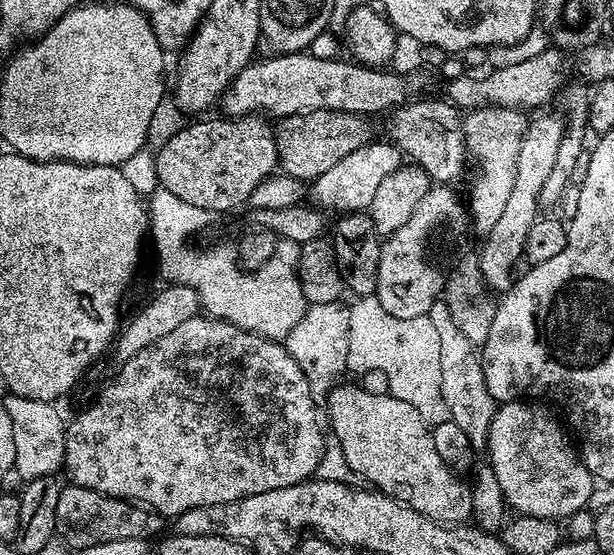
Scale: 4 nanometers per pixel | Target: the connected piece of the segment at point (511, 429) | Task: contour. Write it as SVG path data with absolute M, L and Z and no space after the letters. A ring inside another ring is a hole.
M528 400L497 405L489 428L486 462L492 466L505 503L513 511L524 514L525 519L565 520L591 500L594 479L574 449L565 427L560 427L546 411L536 406L539 405Z

